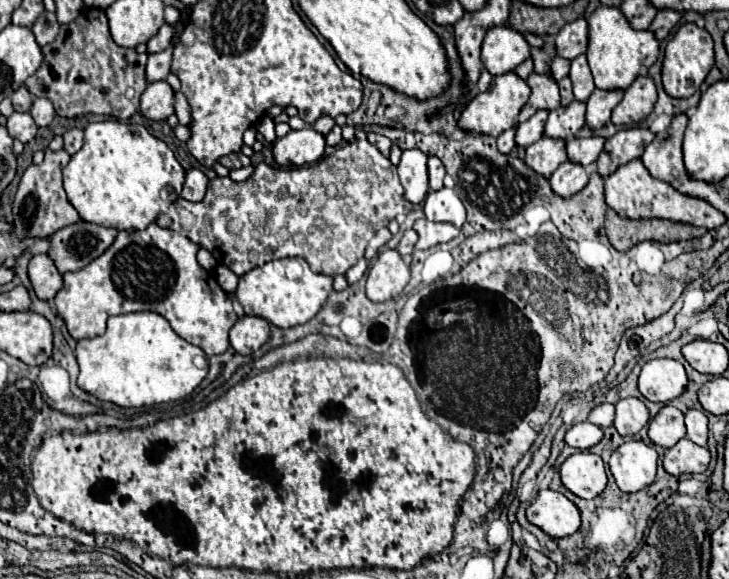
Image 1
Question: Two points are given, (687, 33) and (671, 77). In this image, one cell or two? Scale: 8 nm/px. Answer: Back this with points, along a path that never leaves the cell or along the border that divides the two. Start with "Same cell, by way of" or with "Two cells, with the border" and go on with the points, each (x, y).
Same cell, by way of (672, 57)

